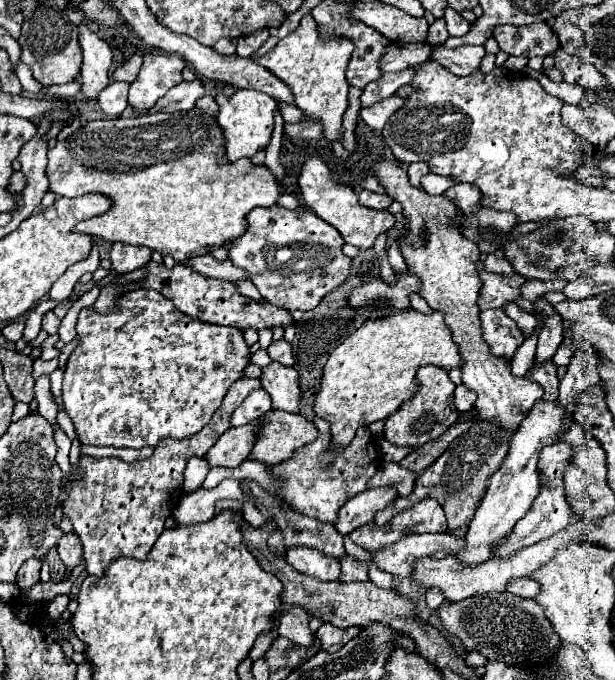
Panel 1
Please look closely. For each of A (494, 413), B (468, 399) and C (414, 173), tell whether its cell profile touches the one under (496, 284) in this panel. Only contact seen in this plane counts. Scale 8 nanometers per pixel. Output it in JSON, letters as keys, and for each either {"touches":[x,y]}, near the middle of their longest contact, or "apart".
{"A":{"touches":[480,285]},"B":"apart","C":"apart"}

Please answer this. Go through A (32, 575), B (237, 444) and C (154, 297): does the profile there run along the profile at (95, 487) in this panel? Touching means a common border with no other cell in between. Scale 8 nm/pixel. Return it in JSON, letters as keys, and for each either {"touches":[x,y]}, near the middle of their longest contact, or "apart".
{"A":"apart","B":{"touches":[216,441]},"C":{"touches":[207,422]}}

